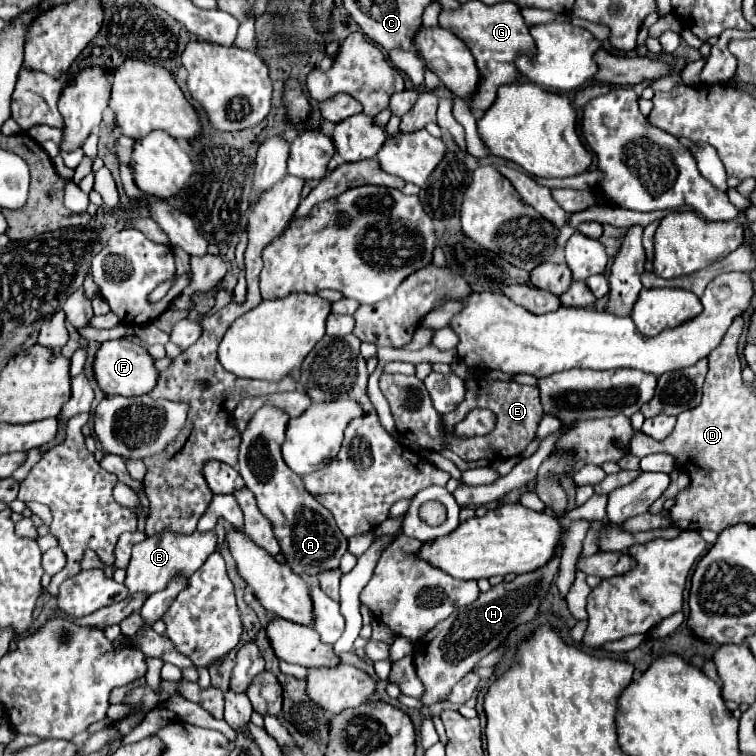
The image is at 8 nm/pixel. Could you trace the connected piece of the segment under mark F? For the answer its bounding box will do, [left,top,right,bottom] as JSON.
[93,339,157,397]

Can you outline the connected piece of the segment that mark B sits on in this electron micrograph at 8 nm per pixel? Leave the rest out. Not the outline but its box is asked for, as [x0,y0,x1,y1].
[125,529,217,595]

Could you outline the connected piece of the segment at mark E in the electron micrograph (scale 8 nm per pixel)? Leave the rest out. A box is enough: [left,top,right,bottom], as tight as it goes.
[443,379,543,461]

